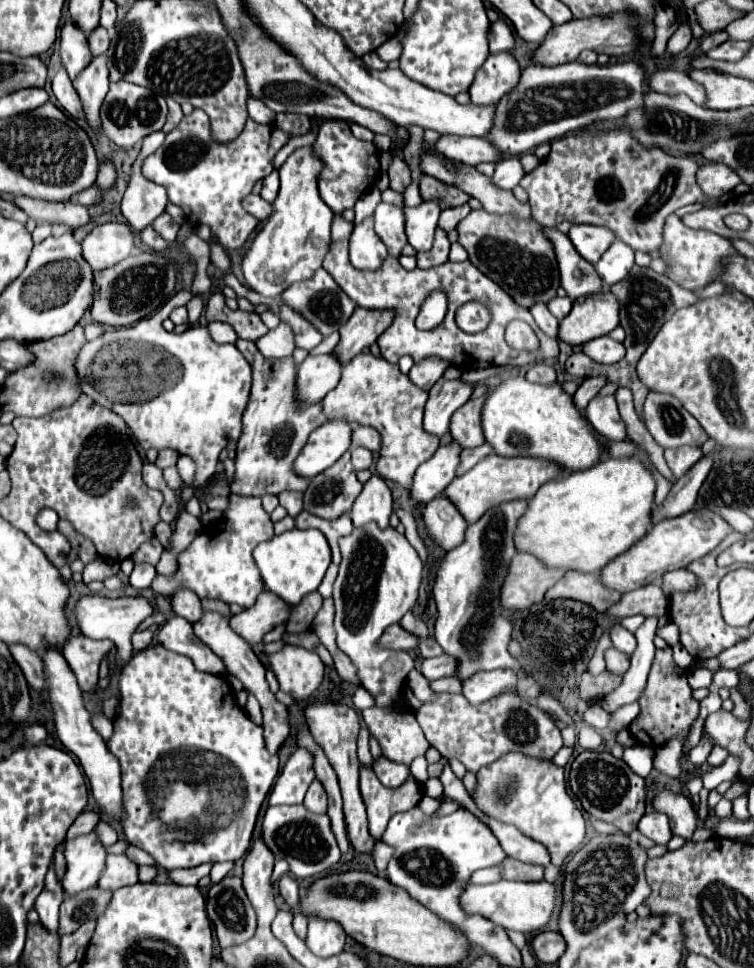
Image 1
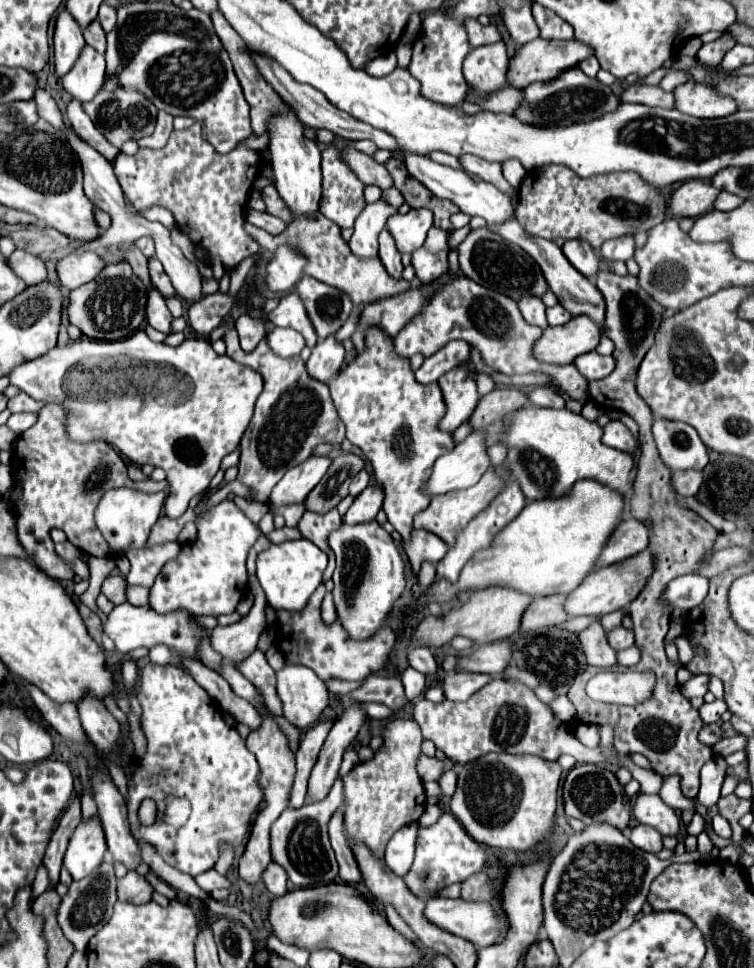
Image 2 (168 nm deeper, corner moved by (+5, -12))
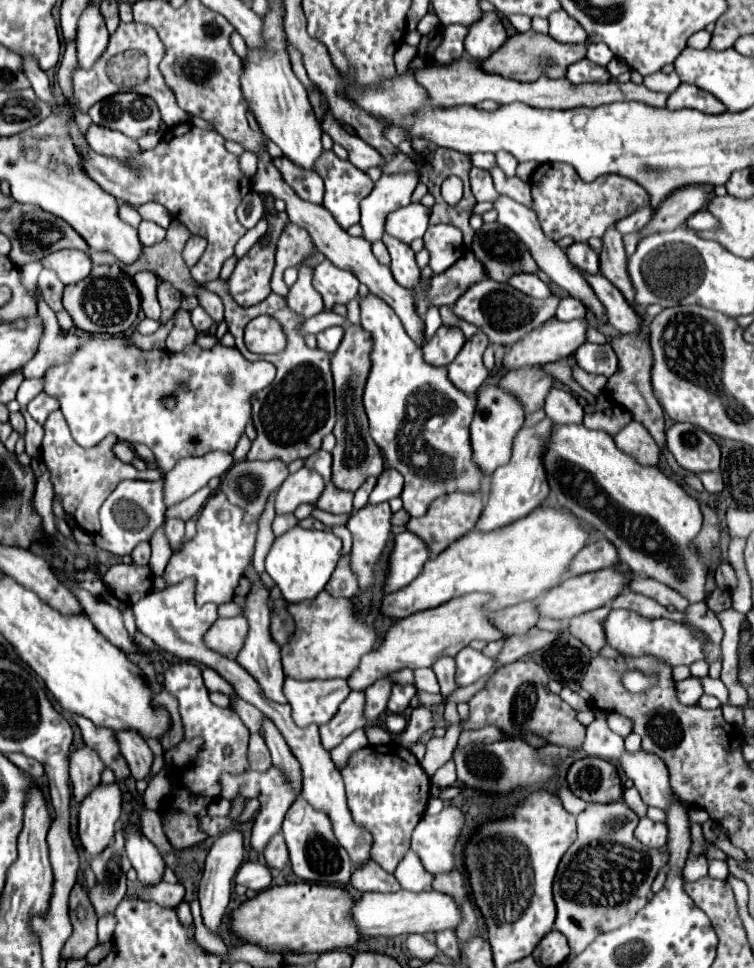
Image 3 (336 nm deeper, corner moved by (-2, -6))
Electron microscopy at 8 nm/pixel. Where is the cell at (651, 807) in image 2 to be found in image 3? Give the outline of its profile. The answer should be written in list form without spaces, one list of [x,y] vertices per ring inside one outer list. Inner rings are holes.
[[[624,751],[620,763],[626,775],[634,781],[636,789],[640,791],[642,801],[648,807],[658,807],[668,811],[668,807],[674,801],[674,793],[670,787],[668,769],[664,767],[662,759],[656,759],[656,755],[646,751],[638,751],[638,753]]]

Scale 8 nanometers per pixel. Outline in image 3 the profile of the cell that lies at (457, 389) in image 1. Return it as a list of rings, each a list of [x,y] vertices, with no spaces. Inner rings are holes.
[[[480,331],[466,341],[456,359],[448,365],[448,377],[456,389],[466,395],[476,395],[476,391],[488,379],[488,369],[482,363],[482,355],[488,347],[488,337]]]

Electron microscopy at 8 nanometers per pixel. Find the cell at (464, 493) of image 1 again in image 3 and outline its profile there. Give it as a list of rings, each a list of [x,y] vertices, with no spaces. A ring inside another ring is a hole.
[[[454,491],[454,493],[448,493],[444,497],[434,499],[434,503],[428,507],[426,515],[410,519],[406,523],[406,527],[412,533],[420,535],[428,543],[428,547],[432,547],[434,555],[440,555],[448,545],[452,545],[454,541],[458,541],[462,535],[466,535],[472,529],[472,523],[476,523],[482,509],[484,509],[484,495],[482,493]]]

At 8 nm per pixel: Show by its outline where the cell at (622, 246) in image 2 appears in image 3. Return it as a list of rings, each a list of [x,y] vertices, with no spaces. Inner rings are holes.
[[[644,207],[642,211],[636,211],[632,213],[630,217],[618,221],[614,227],[620,235],[628,235],[628,233],[640,233],[650,221],[650,207]]]

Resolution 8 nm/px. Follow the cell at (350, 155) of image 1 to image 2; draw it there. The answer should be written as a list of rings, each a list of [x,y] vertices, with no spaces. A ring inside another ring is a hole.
[[[327,147],[321,153],[321,169],[323,169],[323,193],[319,211],[337,223],[341,229],[353,227],[357,215],[365,207],[363,189],[365,185],[357,179],[357,175],[339,159],[341,149]]]

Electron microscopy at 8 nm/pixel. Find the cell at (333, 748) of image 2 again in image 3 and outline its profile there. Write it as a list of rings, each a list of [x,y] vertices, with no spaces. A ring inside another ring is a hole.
[[[378,679],[374,685],[370,685],[364,691],[364,695],[366,695],[366,705],[364,705],[364,719],[366,719],[366,723],[376,721],[378,715],[386,709],[390,687],[392,687],[392,681]]]

